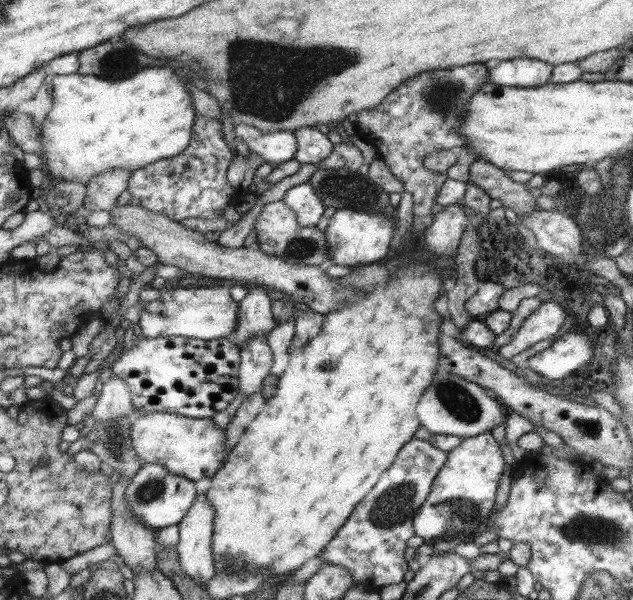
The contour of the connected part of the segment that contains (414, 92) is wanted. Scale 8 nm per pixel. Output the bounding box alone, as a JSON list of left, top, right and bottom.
[356,64,488,232]

